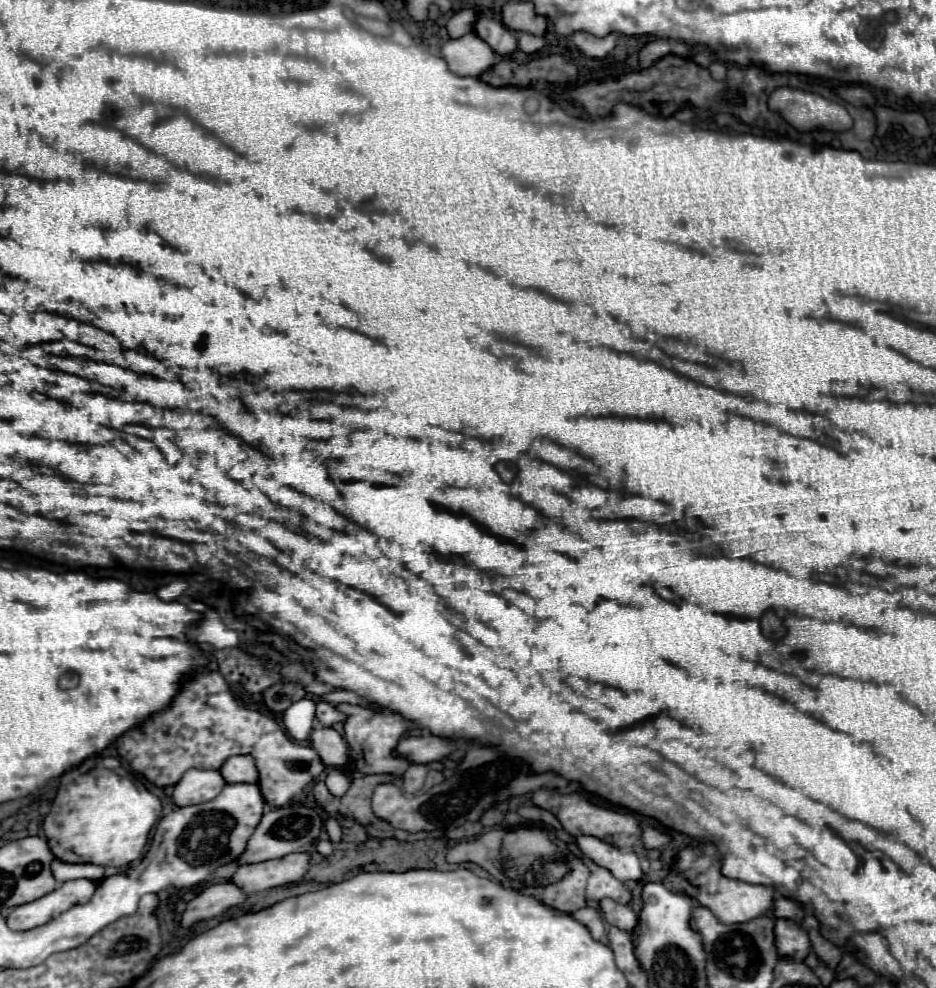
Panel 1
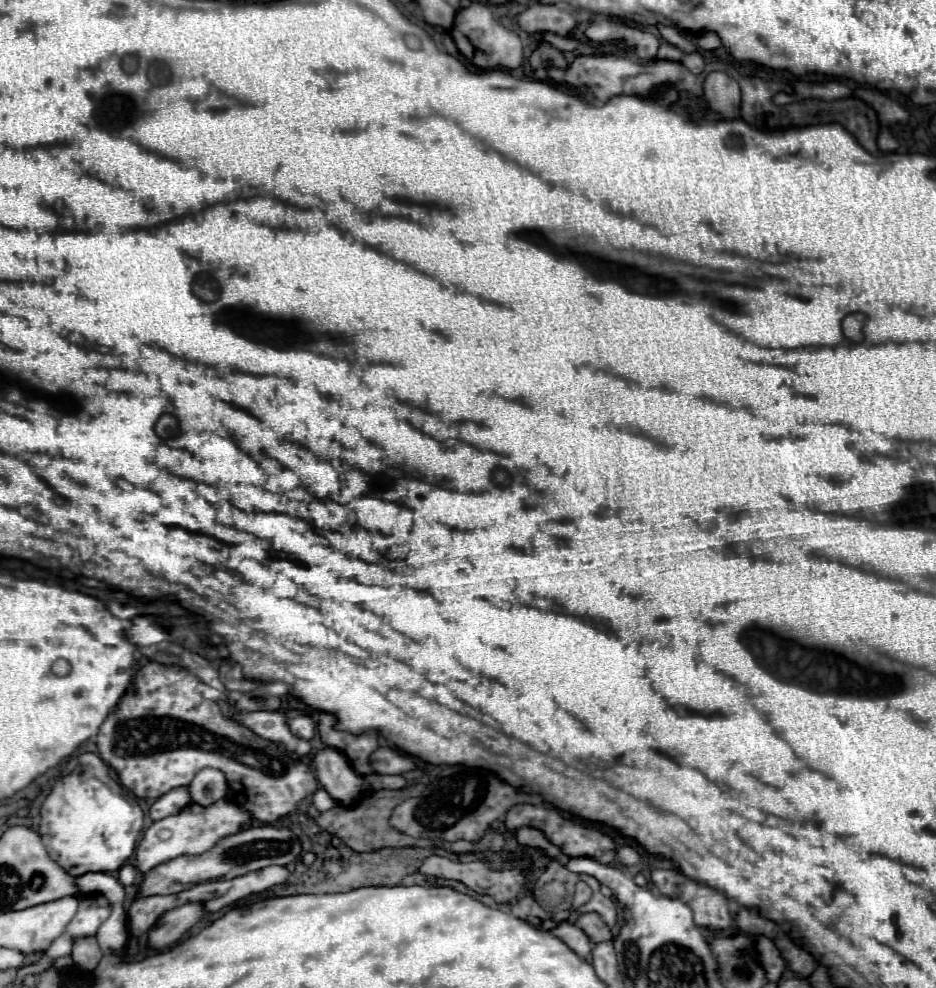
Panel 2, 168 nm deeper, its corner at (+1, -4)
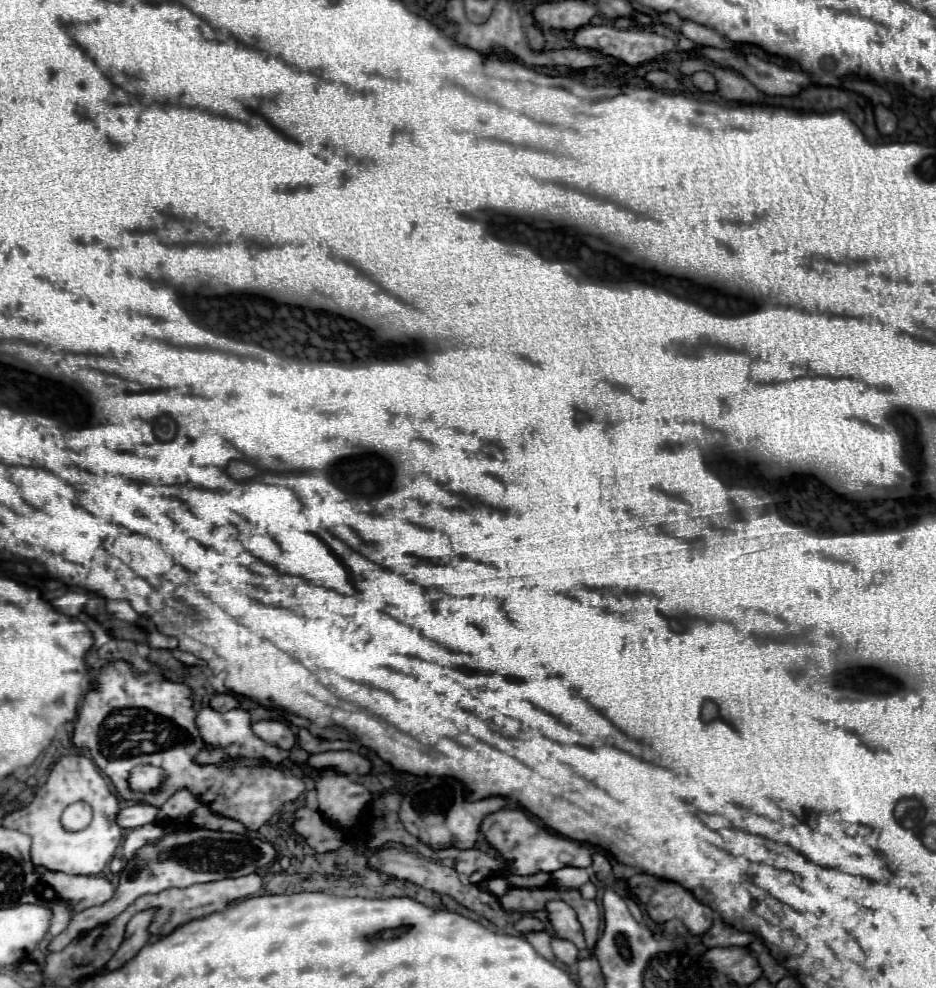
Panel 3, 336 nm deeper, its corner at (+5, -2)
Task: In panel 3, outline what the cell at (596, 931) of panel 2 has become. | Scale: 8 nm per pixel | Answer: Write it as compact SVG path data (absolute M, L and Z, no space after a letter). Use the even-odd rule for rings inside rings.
M563 900L547 902L545 910L549 914L549 922L551 922L553 934L557 938L573 942L579 950L585 950L585 938L581 934L581 924L577 922L575 910L569 904L565 904Z

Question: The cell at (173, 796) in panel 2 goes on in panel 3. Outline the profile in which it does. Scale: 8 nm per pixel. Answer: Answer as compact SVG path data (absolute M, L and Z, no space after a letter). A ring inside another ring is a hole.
M133 804L133 806L121 808L121 810L117 812L117 816L115 816L115 822L117 822L117 826L121 826L123 830L139 828L139 826L145 826L145 824L155 822L157 810L159 810L159 808L149 806L149 804Z

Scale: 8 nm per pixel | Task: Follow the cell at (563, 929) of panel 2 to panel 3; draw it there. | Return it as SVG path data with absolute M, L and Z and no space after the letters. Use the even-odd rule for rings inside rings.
M551 938L551 948L553 948L553 954L565 962L567 966L575 964L577 962L577 954L579 950L573 946L573 942L561 942L559 938Z

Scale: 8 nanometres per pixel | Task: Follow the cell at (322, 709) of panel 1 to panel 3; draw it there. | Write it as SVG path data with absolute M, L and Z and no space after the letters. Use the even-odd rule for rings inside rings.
M267 720L267 722L255 722L251 726L253 734L257 738L261 738L267 744L273 744L277 748L289 750L295 744L295 736L291 732L291 728L285 722L277 722L277 720Z

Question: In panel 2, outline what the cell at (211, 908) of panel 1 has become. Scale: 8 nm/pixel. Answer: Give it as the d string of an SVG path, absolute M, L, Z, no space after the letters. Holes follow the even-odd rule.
M189 902L165 912L165 916L161 916L157 924L149 930L149 944L159 950L173 946L191 926L201 920L203 914L203 902Z

